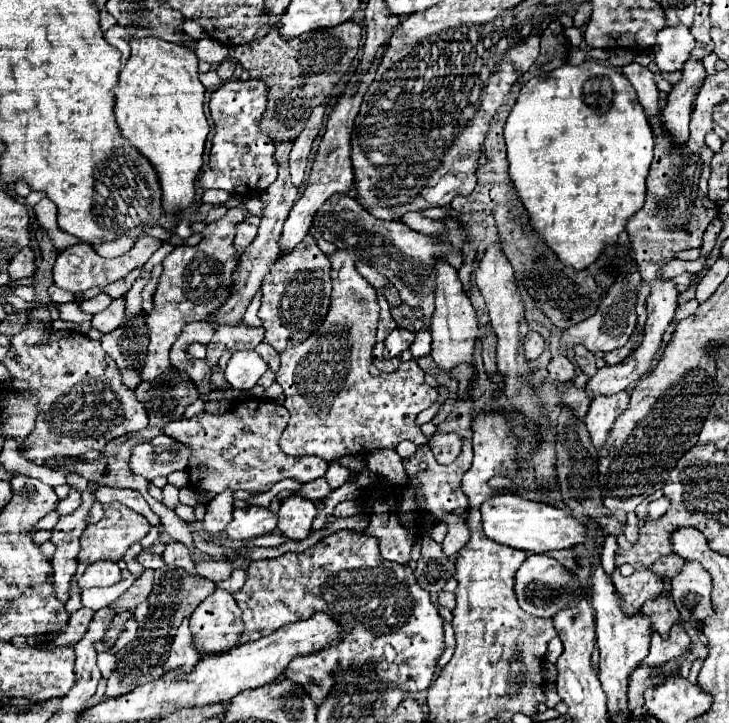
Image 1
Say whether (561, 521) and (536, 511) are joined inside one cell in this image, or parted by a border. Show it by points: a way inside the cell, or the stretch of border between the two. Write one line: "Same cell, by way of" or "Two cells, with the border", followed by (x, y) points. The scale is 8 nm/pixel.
Same cell, by way of (553, 528)

